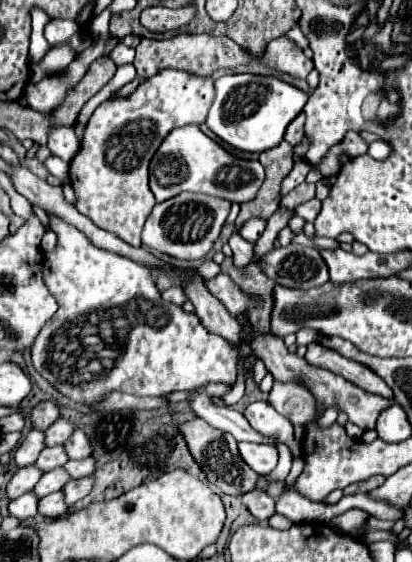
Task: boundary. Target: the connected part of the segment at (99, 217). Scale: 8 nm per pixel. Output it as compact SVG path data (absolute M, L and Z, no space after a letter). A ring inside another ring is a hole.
M162 69L158 75L146 79L128 97L108 99L102 105L98 105L84 129L80 151L70 161L68 175L70 175L70 183L74 187L74 193L76 193L76 209L80 213L84 213L86 217L90 217L98 227L112 231L114 235L118 235L132 247L140 247L142 225L144 225L146 217L150 215L152 207L156 205L154 195L148 187L148 163L150 163L152 155L156 153L156 149L160 147L162 139L174 127L182 127L182 125L190 125L190 123L196 123L196 125L204 123L212 97L214 97L214 81L210 77L204 79L204 77L188 75L178 69ZM150 89L156 91L156 95L152 99L148 97Z

